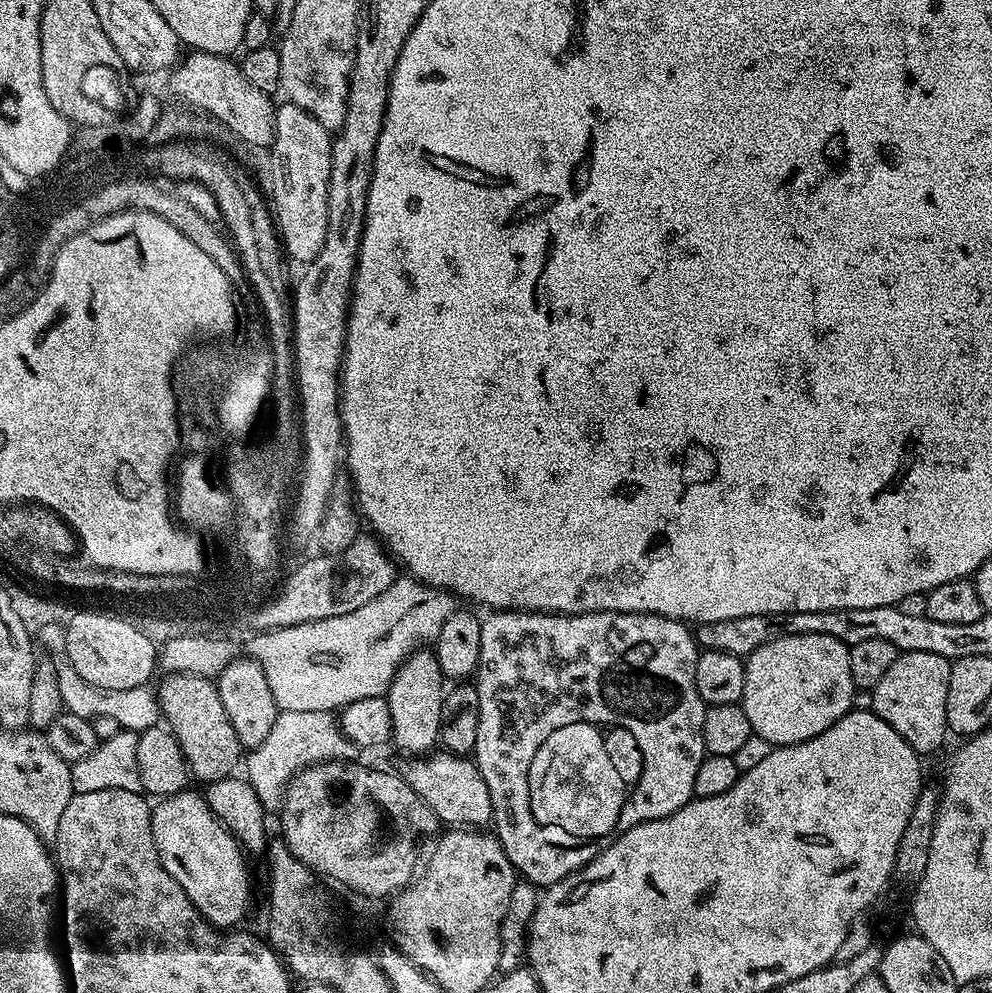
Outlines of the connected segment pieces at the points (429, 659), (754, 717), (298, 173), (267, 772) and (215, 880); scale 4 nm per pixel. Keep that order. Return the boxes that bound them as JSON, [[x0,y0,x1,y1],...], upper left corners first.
[[386,650,446,754],[742,634,854,746],[268,102,334,266],[244,711,362,811],[152,790,248,930]]

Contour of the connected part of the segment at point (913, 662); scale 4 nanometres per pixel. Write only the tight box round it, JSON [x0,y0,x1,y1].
[871,652,951,754]

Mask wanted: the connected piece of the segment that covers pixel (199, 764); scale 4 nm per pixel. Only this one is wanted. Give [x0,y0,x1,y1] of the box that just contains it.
[158,672,242,782]

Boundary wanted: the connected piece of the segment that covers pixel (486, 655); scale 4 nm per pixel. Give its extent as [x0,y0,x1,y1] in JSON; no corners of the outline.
[474,610,706,886]

